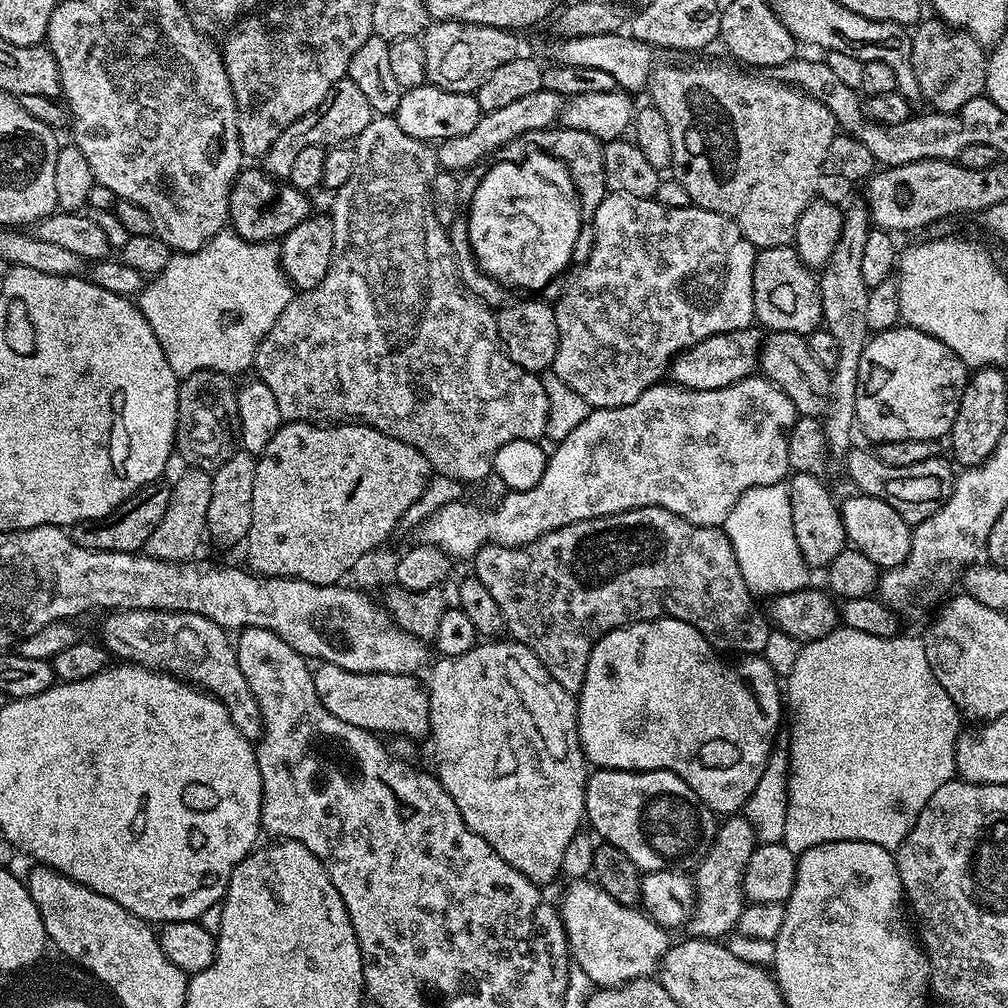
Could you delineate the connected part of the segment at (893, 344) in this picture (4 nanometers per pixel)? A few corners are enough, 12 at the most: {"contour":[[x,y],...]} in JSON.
{"contour":[[917,328],[875,333],[856,423],[876,444],[952,431],[970,370]]}

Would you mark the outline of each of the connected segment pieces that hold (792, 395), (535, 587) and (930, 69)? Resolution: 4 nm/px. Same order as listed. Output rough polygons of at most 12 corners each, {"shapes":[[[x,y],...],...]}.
{"shapes":[[[768,332],[759,371],[800,416],[828,404],[829,369],[807,339]],[[579,520],[471,571],[573,694],[608,632],[660,616],[760,654],[723,527]],[[939,18],[911,33],[914,78],[931,111],[983,93],[986,50]]]}

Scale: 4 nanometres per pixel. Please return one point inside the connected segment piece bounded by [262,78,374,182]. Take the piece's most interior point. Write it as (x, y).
(341, 116)

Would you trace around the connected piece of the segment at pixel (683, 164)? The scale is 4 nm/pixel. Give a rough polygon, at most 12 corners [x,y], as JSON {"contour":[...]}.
{"contour":[[720,64],[646,85],[691,203],[791,245],[834,114]]}

